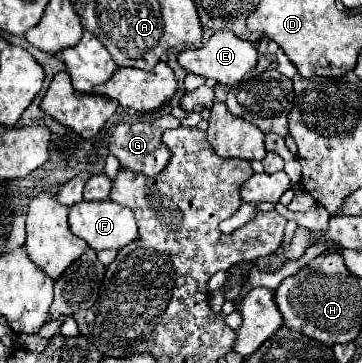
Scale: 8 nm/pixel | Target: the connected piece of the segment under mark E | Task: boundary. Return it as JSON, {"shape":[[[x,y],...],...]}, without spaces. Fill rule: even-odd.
{"shape":[[[216,32],[208,44],[204,48],[190,48],[190,50],[182,50],[178,54],[178,62],[184,70],[204,76],[204,78],[214,78],[220,84],[228,84],[234,86],[236,82],[240,82],[244,78],[244,74],[248,70],[252,70],[258,62],[258,52],[256,48],[248,42],[248,40],[240,40],[234,32]]]}

